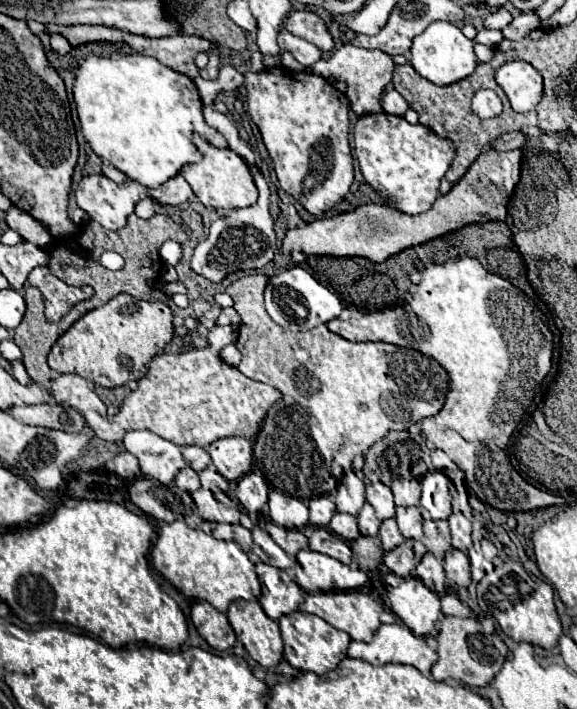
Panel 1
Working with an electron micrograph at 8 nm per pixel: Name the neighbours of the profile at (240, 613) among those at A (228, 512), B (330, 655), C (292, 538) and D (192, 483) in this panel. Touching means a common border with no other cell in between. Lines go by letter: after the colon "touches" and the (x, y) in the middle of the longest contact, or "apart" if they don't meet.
A: apart
B: touches (281, 637)
C: apart
D: apart

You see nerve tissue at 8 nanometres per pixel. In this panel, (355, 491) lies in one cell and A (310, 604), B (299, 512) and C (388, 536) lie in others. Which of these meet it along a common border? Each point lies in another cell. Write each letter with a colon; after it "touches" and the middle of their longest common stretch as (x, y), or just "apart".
A: apart
B: apart
C: apart

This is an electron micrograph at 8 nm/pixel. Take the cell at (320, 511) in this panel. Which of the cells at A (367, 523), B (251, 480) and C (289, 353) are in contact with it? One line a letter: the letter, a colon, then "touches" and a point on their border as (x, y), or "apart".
A: apart
B: apart
C: touches (319, 495)

